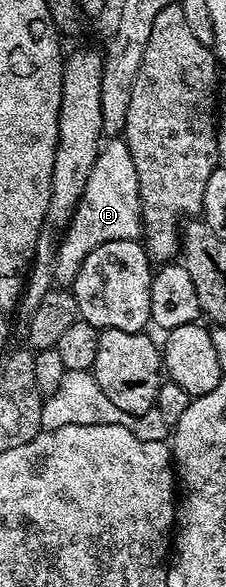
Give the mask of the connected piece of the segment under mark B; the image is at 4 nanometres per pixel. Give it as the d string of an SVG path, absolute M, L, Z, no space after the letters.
M111 138L100 147L99 157L89 174L89 182L85 182L85 190L81 194L81 200L77 202L77 210L63 230L59 241L59 247L55 250L54 279L60 285L74 285L77 274L81 270L81 262L97 250L105 242L117 242L118 240L139 240L143 234L143 204L139 200L139 179L137 178L137 166L133 166L133 154L129 150L127 141L122 138Z

